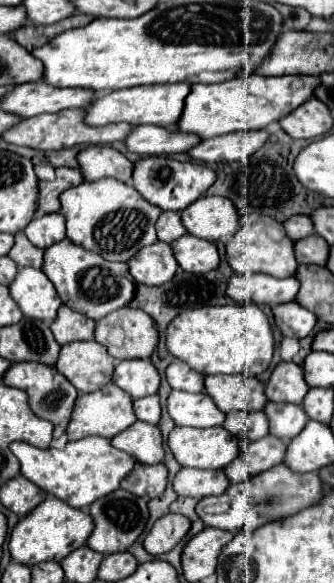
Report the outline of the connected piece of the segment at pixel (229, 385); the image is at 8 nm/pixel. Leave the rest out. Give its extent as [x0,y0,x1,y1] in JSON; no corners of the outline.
[205,376,265,412]

